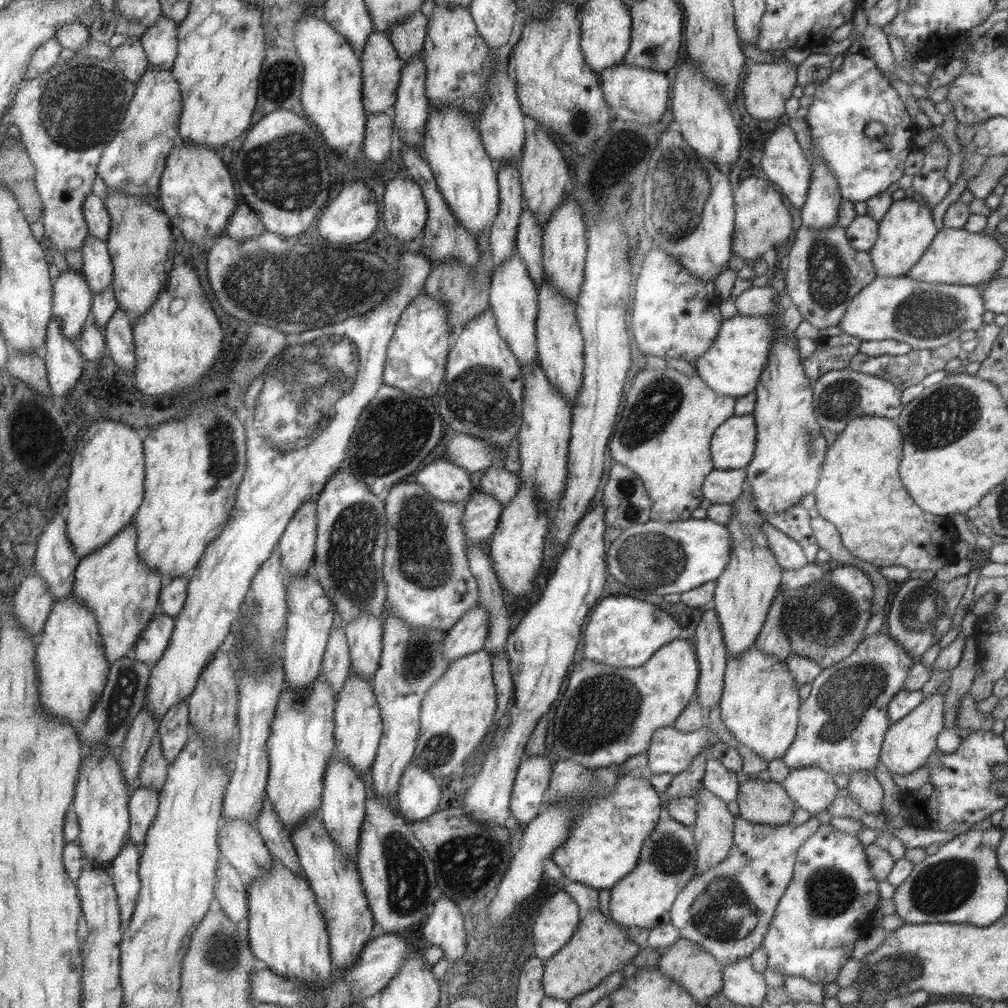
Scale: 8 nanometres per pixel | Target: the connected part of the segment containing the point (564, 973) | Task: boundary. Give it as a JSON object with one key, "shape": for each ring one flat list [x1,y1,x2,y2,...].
{"shape":[[599,908,590,909,590,912,587,912,579,920,570,940,547,960,542,975,545,996,564,999,569,1002,572,997,594,988,605,976,608,976,608,973,622,971,628,963,632,963,631,960,640,952,641,948,635,939,628,935,627,928,606,916]]}

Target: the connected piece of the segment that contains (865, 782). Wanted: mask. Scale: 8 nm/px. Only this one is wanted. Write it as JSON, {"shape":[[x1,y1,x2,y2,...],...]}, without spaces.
{"shape":[[870,771,853,772,849,778,849,796,852,797,866,812,882,813,884,793,875,773]]}

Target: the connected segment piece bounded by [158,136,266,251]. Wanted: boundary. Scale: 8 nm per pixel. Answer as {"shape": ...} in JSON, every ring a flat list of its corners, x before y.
{"shape":[[178,136,172,151,167,156,161,174,158,200,175,231,182,234,186,240,196,242,202,250,208,251,213,240,222,233,227,233,236,240,243,241,266,231,264,223,259,219,258,214,248,206,247,201,237,199,233,184,230,165,227,165,222,159,221,152,212,150,210,147,192,144,192,141,184,142]]}

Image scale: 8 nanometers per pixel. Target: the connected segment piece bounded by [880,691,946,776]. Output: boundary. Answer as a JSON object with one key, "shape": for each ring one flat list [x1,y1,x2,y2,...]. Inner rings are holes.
{"shape":[[937,691,928,698,924,698,912,712,888,727,884,744,882,744,880,759,892,776,914,772,914,770,925,766,928,757,938,751,936,738,945,728,945,718,944,694]]}

